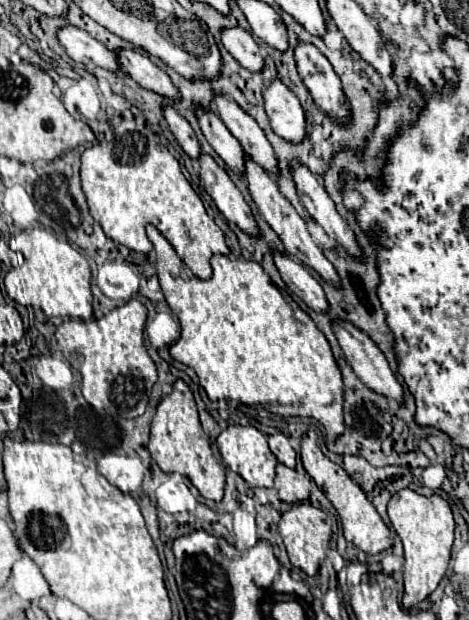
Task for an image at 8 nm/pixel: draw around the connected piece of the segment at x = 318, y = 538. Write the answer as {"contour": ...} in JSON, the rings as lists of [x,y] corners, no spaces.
{"contour":[[[301,502],[301,504],[295,504],[289,512],[285,512],[281,516],[279,532],[281,532],[281,538],[287,546],[287,554],[289,554],[291,564],[295,568],[303,570],[307,576],[315,576],[319,572],[319,564],[325,558],[325,552],[327,552],[327,546],[329,546],[329,540],[331,540],[329,516],[323,510],[313,508],[307,502]]]}

